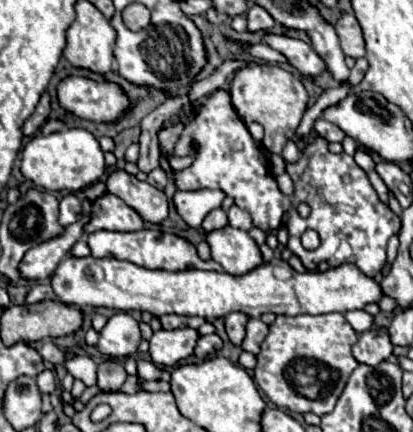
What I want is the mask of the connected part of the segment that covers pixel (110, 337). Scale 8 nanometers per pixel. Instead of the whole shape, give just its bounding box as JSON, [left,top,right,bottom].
[98,314,140,358]

